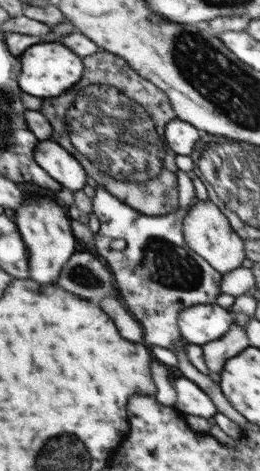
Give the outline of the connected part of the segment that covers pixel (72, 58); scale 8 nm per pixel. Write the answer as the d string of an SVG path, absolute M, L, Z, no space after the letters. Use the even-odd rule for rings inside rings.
M57 41L36 43L19 56L22 64L19 86L23 92L37 98L59 96L79 82L84 72L83 58L69 46Z

